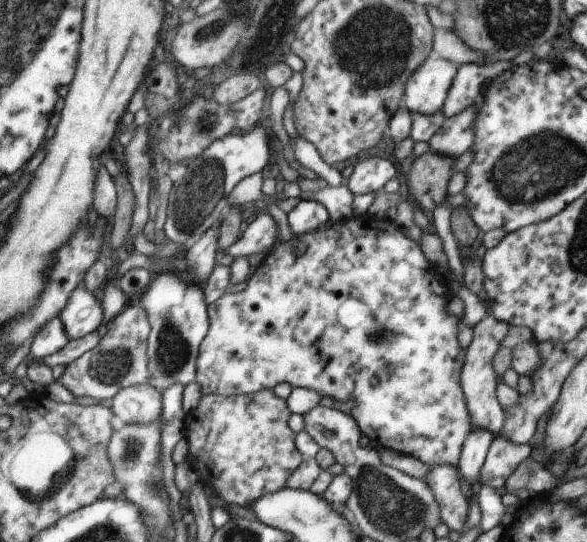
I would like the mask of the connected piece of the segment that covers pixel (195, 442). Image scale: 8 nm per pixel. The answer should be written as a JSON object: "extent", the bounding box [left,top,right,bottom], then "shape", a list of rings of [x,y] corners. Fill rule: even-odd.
{"extent":[186,390,301,508],"shape":[[[263,390],[260,393],[254,393],[251,395],[236,395],[233,397],[223,397],[222,395],[203,395],[199,405],[192,411],[190,415],[187,415],[186,424],[188,428],[188,434],[186,439],[189,441],[192,452],[195,454],[195,458],[200,461],[202,474],[200,476],[200,483],[207,487],[214,487],[218,494],[231,504],[236,504],[241,507],[250,508],[260,497],[266,496],[268,493],[275,493],[279,490],[285,489],[285,484],[289,479],[289,476],[301,465],[301,452],[295,448],[295,434],[293,430],[288,426],[288,419],[291,412],[287,407],[286,400],[278,398],[273,390]]]}

